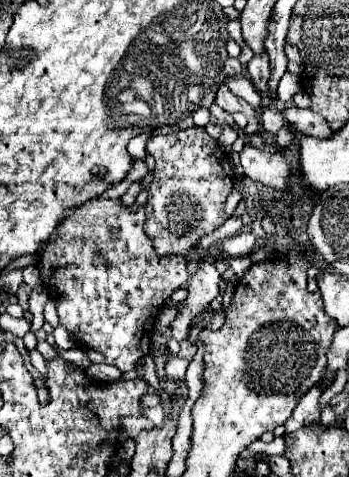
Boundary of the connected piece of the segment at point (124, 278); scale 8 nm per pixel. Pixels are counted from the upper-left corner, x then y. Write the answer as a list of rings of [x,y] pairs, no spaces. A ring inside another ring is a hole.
[[[92,199],[62,223],[58,235],[48,243],[44,255],[38,261],[44,283],[64,295],[64,299],[56,305],[60,325],[68,329],[78,347],[104,353],[106,363],[116,365],[120,371],[132,371],[136,363],[150,353],[154,321],[160,309],[170,299],[170,295],[188,281],[186,257],[156,257],[152,239],[148,239],[142,229],[144,221],[146,215],[142,209],[132,213],[122,207],[120,199]]]

